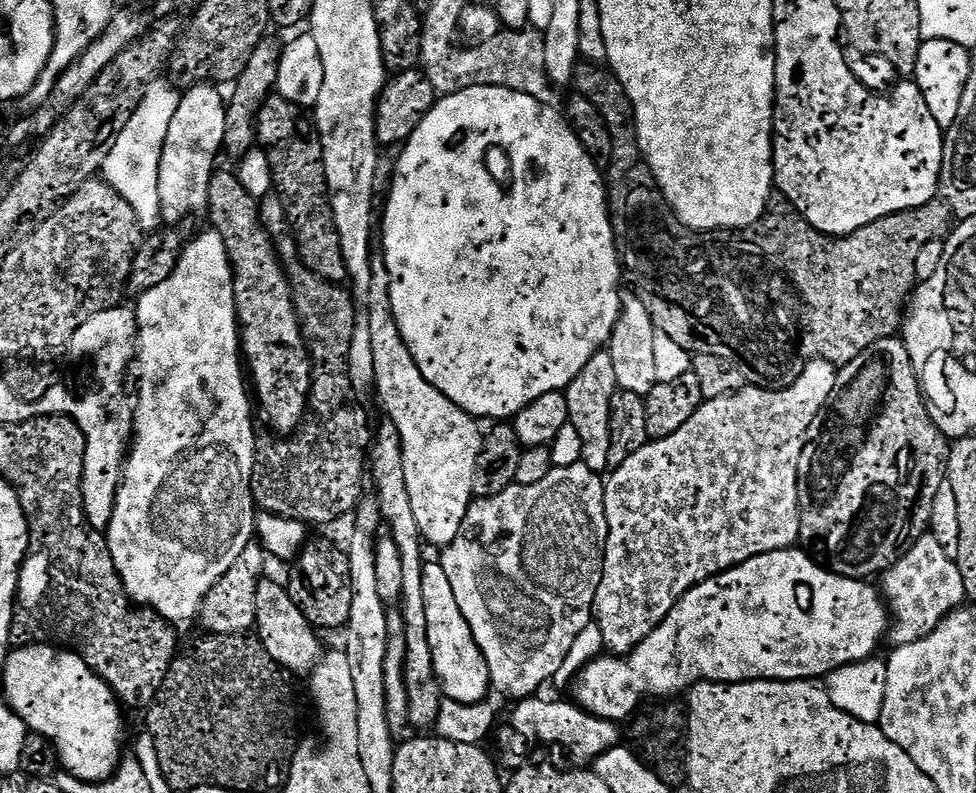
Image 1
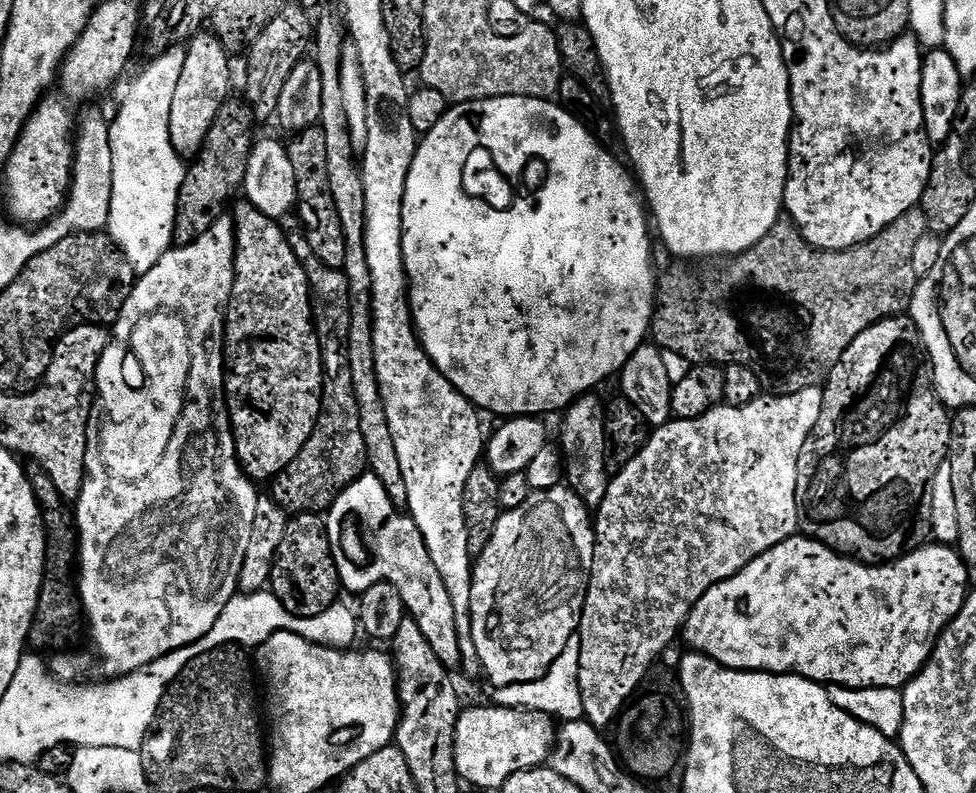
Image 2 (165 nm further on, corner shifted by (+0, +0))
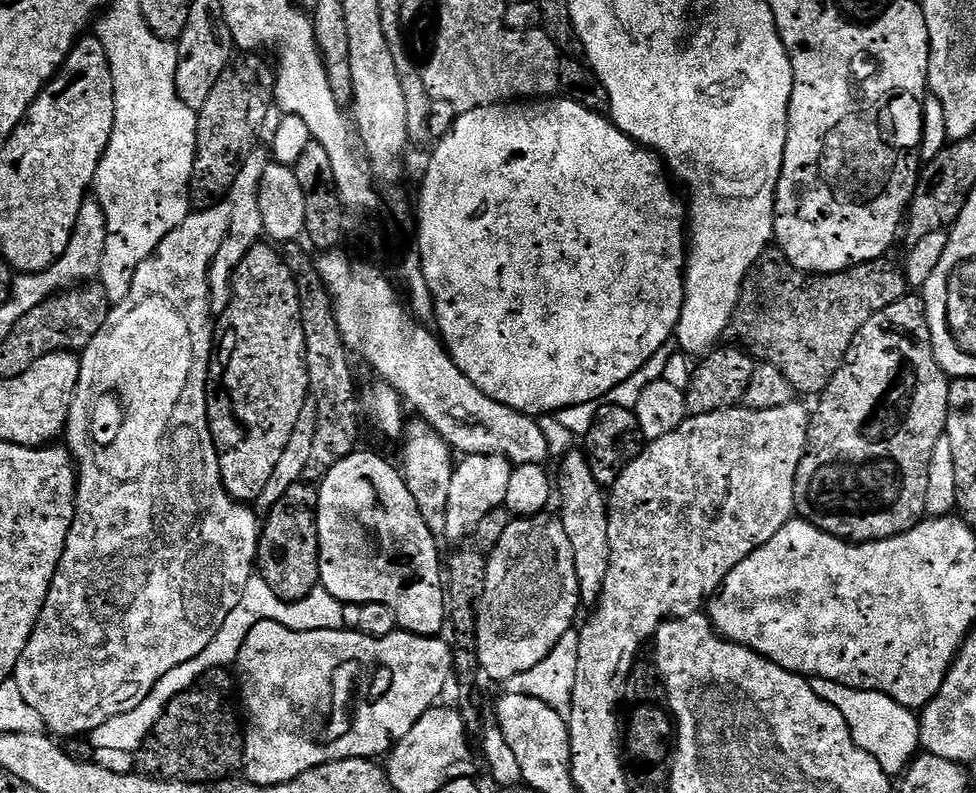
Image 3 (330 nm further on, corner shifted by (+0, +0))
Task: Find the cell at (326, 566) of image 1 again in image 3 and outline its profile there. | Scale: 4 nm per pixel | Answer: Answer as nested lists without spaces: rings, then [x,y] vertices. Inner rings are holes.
[[[307,482],[290,486],[275,508],[263,521],[258,549],[258,575],[283,601],[306,600],[320,583],[320,539],[316,525],[316,508],[320,494]]]

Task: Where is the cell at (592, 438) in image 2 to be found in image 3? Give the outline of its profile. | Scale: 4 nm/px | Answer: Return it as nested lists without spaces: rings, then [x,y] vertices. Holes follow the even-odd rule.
[[[583,451],[566,453],[560,464],[558,515],[562,530],[566,530],[574,550],[574,570],[578,573],[581,605],[594,606],[600,601],[602,586],[606,586],[606,573],[610,570],[610,522],[605,489],[594,478],[594,470]]]

